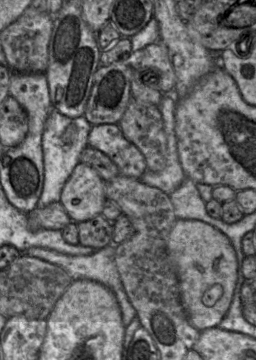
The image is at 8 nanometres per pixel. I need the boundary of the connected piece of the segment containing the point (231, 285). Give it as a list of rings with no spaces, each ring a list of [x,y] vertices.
[[[177,219],[167,237],[167,253],[179,280],[180,300],[191,325],[200,332],[217,327],[230,308],[237,283],[237,256],[229,238],[202,221]]]

